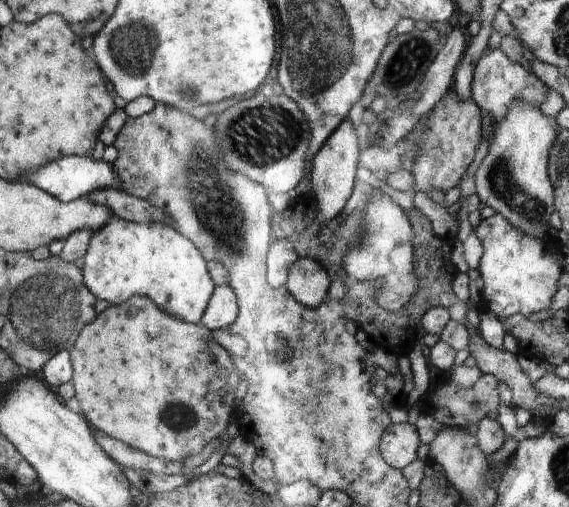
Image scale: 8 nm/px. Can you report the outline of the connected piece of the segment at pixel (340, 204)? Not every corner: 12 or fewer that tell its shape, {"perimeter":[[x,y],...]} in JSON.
{"perimeter":[[346,119],[310,159],[320,223],[340,216],[357,181],[356,128]]}

